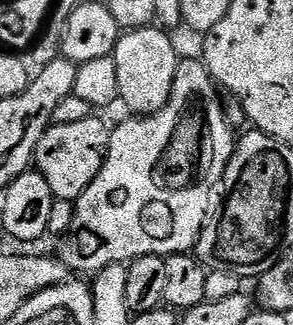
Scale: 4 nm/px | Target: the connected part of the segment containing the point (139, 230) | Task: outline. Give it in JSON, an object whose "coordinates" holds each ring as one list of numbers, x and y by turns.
{"coordinates":[[183,60,172,82,172,94,159,112,129,118,111,131,110,148,100,174,75,203,72,226,56,250,57,258,65,262,71,273,93,274,104,270,104,266,126,264,141,256,177,256,189,253,197,245,236,143,236,135,222,113,218,92,219,85,214,83,205,63]]}

